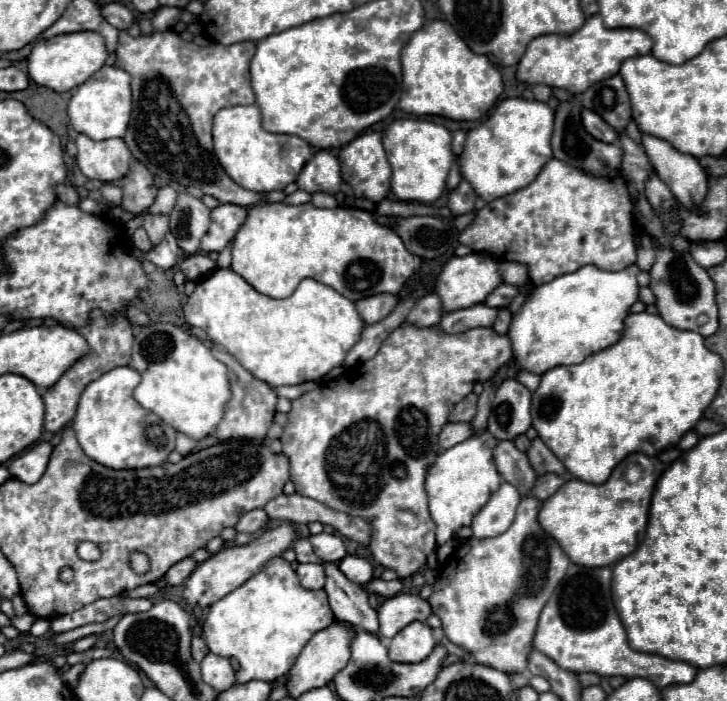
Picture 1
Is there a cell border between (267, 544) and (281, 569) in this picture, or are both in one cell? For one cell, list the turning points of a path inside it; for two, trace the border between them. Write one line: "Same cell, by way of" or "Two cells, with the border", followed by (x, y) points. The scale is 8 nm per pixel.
Two cells, with the border (211, 607), (217, 600), (228, 596), (239, 588), (241, 584), (247, 582), (251, 576), (257, 574), (271, 558), (282, 557)

